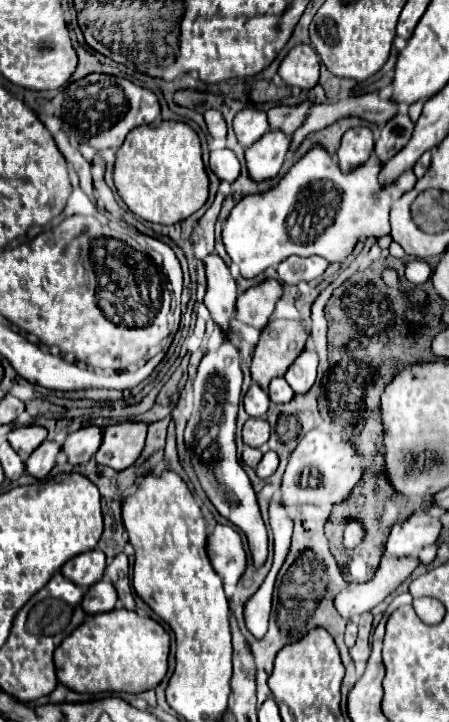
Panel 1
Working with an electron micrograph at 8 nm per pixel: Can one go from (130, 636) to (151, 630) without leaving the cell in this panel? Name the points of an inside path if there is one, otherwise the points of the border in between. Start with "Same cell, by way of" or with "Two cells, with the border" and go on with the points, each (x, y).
Same cell, by way of (142, 630)

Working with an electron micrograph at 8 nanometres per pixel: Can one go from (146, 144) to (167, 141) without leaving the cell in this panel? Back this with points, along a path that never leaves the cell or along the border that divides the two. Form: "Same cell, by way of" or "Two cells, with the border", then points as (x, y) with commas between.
Same cell, by way of (148, 146), (159, 139), (167, 133)

